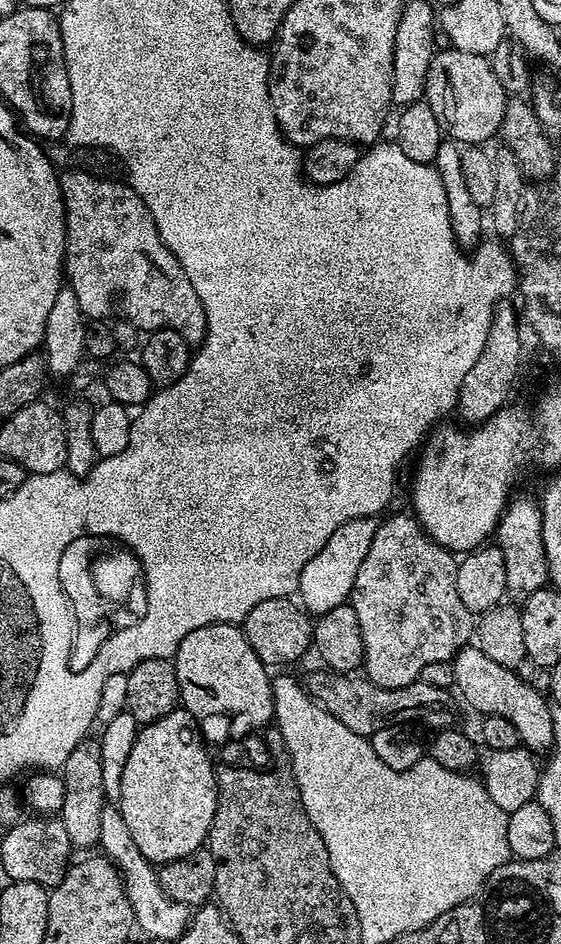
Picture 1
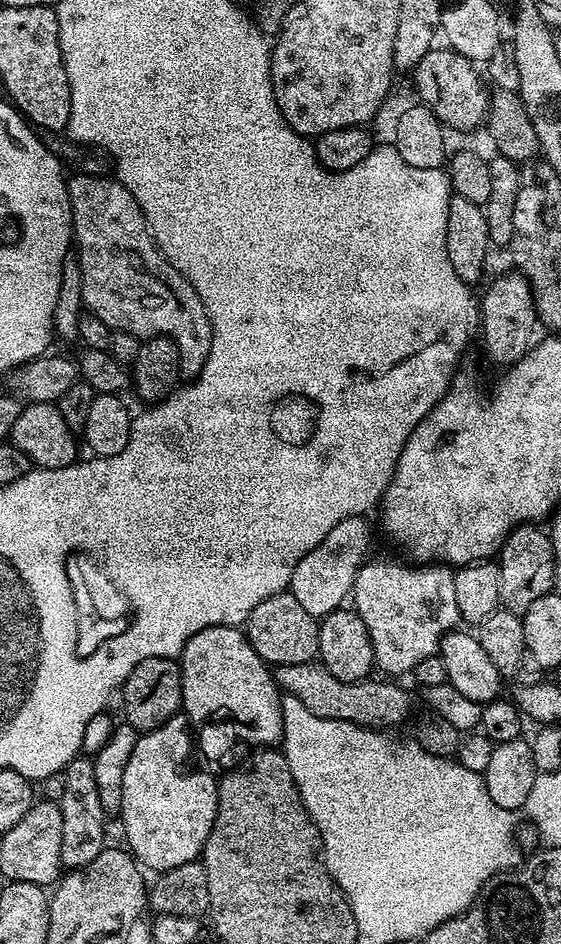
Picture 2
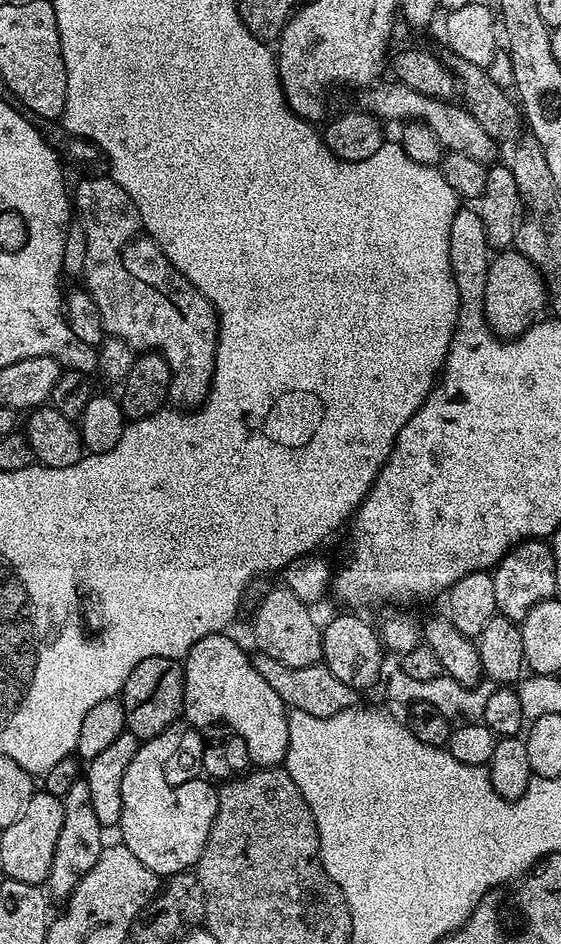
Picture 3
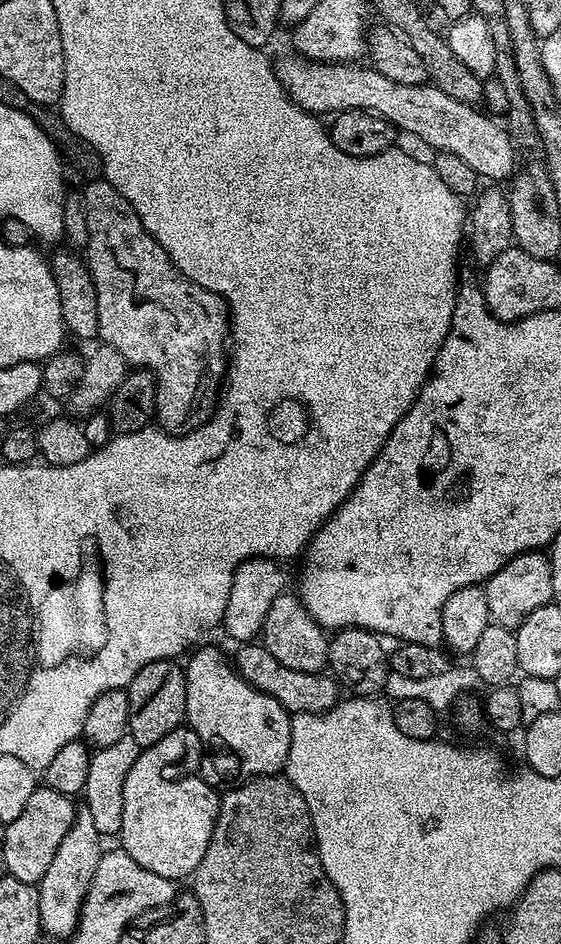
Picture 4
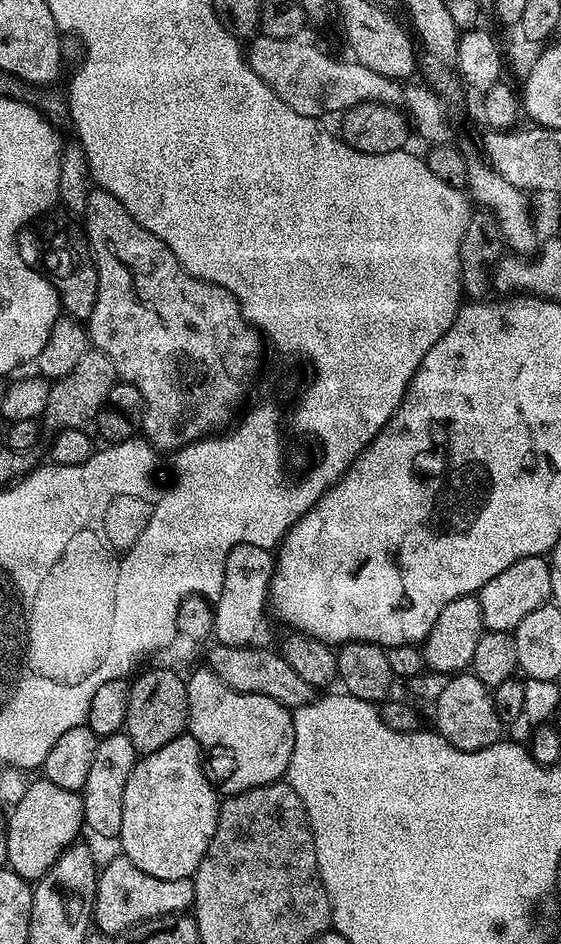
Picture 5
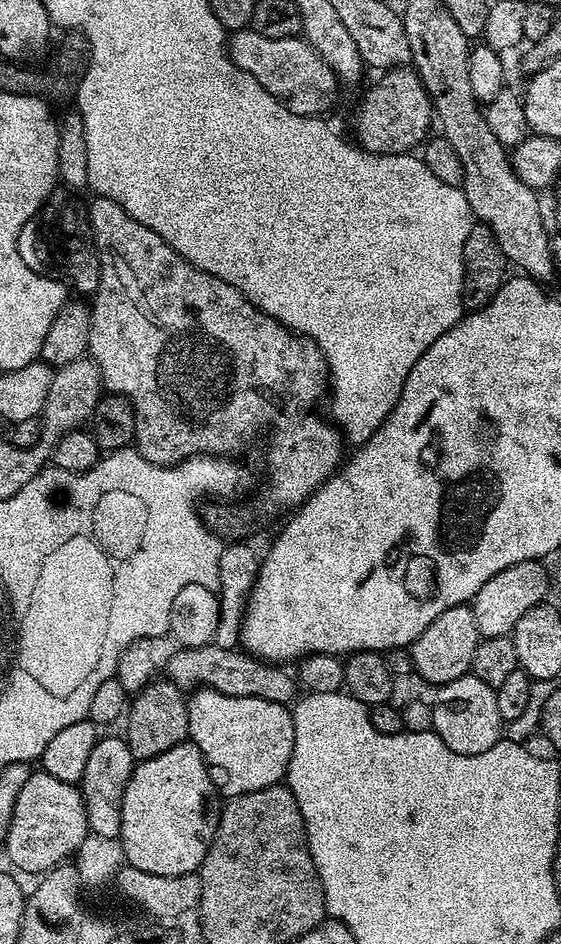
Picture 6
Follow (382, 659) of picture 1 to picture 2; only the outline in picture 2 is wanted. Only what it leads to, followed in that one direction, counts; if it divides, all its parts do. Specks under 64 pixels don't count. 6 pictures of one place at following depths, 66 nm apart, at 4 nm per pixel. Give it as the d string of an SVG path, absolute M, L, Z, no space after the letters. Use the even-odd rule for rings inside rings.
M369 559L357 570L350 600L354 611L366 622L366 630L370 634L370 642L374 646L376 668L389 672L392 678L400 678L403 672L411 673L422 662L422 658L437 655L440 643L447 632L453 631L461 623L458 602L454 602L454 572L451 567L439 562L431 566L412 566L407 568L396 560Z

